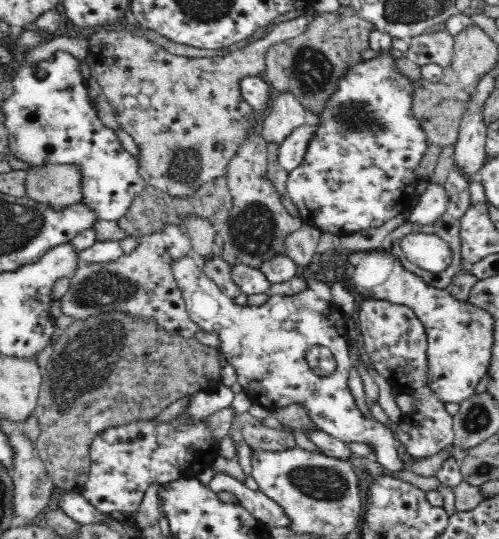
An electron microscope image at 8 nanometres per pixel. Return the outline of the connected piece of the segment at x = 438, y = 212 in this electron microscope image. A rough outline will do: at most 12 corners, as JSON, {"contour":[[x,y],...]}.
{"contour":[[428,183],[411,208],[412,224],[434,224],[449,203],[442,183]]}

